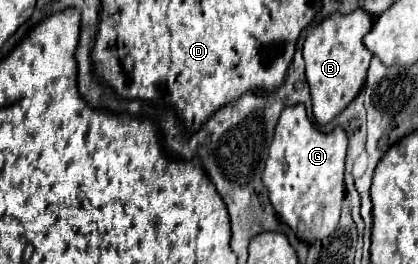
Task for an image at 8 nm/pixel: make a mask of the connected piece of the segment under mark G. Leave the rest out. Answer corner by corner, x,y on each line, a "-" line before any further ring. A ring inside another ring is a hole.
302,103
286,107
278,117
262,181
274,211
298,239
316,241
334,233
344,201
346,149
346,131
342,127
336,127
330,133
318,131
310,123

